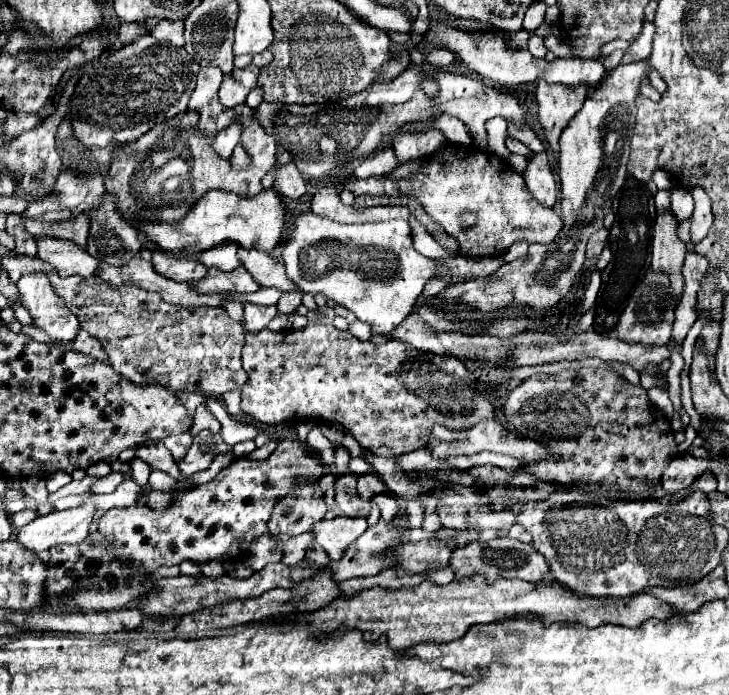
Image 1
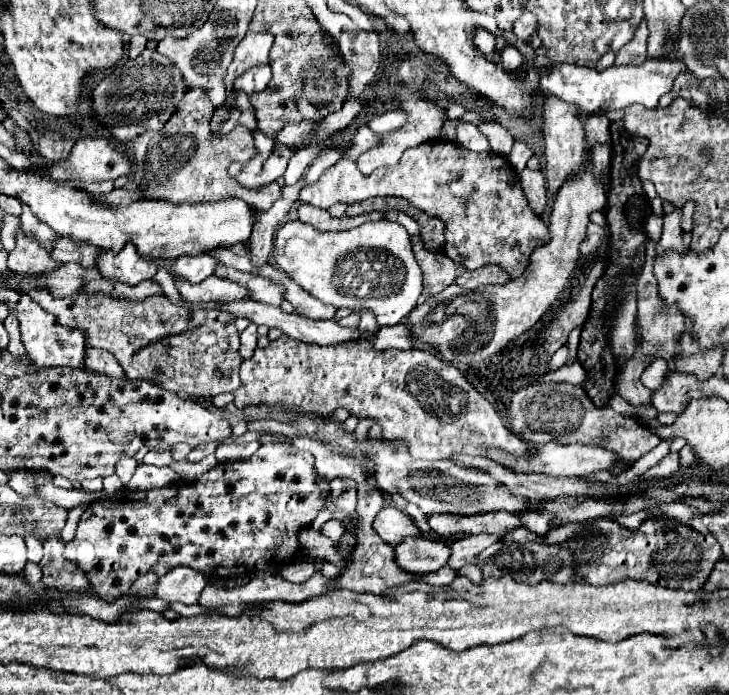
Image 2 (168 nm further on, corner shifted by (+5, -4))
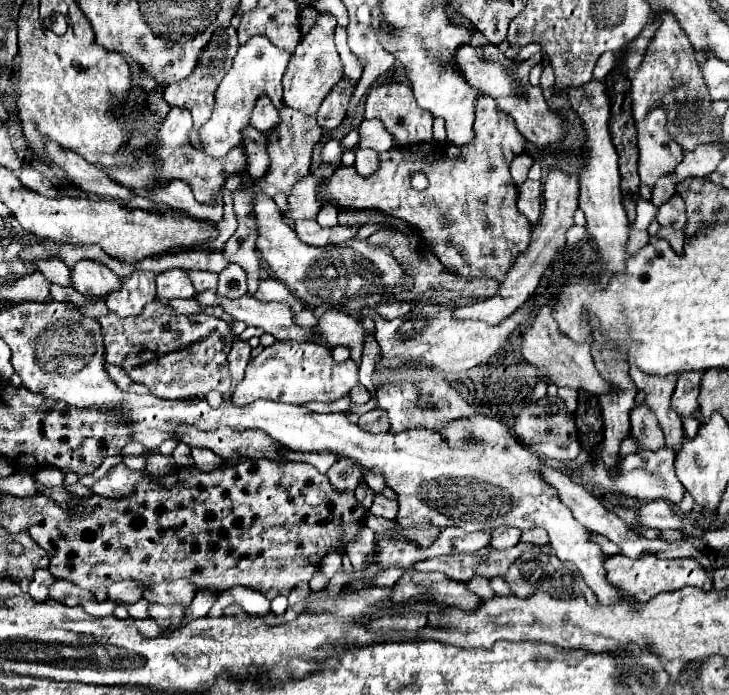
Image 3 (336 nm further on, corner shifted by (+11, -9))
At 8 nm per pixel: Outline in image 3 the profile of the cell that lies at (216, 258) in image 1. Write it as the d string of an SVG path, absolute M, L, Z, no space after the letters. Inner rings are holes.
M178 268L158 274L156 276L156 288L158 288L156 298L160 302L168 302L168 300L174 300L174 298L192 298L194 296L194 288L192 288L192 282L188 280L188 274L180 272Z

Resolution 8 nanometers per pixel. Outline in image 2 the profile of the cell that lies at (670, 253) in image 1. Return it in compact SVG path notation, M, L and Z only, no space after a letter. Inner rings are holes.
M649 240L646 245L646 261L642 267L642 275L638 277L638 323L642 325L642 351L646 355L664 357L668 363L672 363L676 355L676 341L684 333L684 313L678 309L678 305L668 305L660 293L658 283L654 277L654 261L656 261L656 241Z

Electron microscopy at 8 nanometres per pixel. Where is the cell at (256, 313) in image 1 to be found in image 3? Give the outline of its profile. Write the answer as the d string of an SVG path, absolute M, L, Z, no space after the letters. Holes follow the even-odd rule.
M240 340L240 342L234 342L230 354L228 354L228 368L230 368L230 376L232 380L240 382L244 378L244 370L246 370L246 364L250 362L250 346L248 342Z

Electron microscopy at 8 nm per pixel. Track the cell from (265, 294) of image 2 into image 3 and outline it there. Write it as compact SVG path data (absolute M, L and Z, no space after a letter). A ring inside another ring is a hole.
M272 278L260 280L256 298L265 302L288 302L288 306L294 312L300 312L300 310L306 308L306 304L302 304L282 282Z

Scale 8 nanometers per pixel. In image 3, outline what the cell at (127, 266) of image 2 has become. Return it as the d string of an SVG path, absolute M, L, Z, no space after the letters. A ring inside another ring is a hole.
M134 272L128 280L124 280L124 288L120 292L112 292L106 298L110 312L118 316L140 316L144 306L156 298L154 272Z

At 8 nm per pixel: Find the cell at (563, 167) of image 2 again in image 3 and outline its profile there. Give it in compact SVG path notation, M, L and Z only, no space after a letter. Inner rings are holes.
M550 170L548 178L544 182L544 210L540 222L532 230L530 246L524 254L520 254L510 270L506 272L506 280L500 284L498 292L486 300L476 300L468 306L456 308L454 318L456 320L482 320L488 324L500 324L504 318L508 318L512 312L516 312L538 288L538 282L542 278L542 272L550 266L558 250L566 244L566 230L574 224L574 212L578 208L578 178L564 174L560 170Z

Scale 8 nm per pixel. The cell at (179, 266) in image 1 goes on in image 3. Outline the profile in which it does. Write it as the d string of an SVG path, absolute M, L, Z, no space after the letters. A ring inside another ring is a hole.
M214 290L200 292L194 296L202 306L222 306L226 314L234 320L242 320L248 326L260 326L264 332L272 334L276 340L286 342L314 342L314 330L300 328L294 322L294 312L288 304L280 302L260 302L252 296L242 296L236 300L220 298Z

